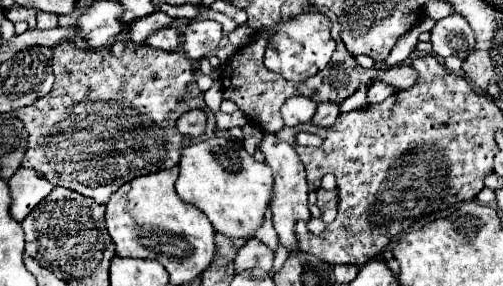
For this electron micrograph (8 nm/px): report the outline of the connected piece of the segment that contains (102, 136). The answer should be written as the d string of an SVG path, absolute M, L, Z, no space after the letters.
M59 45L53 51L53 73L55 73L55 85L51 89L51 93L47 93L45 97L37 99L33 105L23 107L17 111L17 117L21 117L21 121L25 123L25 129L29 131L29 141L27 141L27 153L21 161L23 167L29 167L37 173L41 173L47 179L57 181L57 185L73 189L85 197L95 199L97 203L107 203L109 197L119 189L119 185L139 177L139 175L149 175L155 171L163 171L163 169L171 169L179 163L181 159L181 151L185 147L185 137L175 129L175 121L177 117L181 117L183 113L187 113L189 109L201 107L207 109L205 101L203 101L203 91L197 87L195 83L195 71L193 71L193 63L183 55L183 53L101 53L105 49L97 49L99 53L85 53L83 49L77 49L75 45Z

